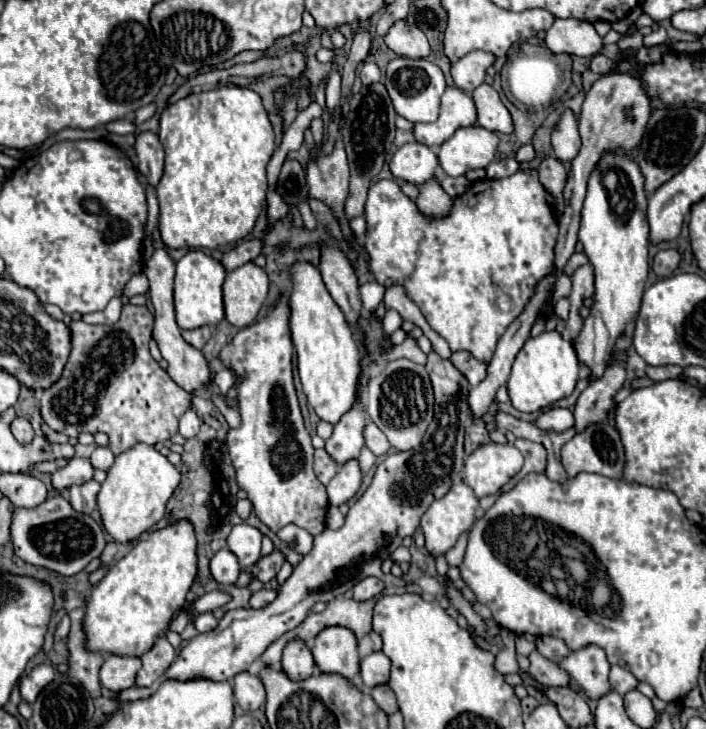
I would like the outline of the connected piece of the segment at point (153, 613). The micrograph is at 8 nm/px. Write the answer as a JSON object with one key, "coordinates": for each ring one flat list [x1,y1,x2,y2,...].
{"coordinates":[[181,520,181,524,173,524,173,528,163,528,151,532,145,540,135,544,121,560,117,560,109,572,91,588,91,596,87,600,83,632,85,632,85,648,89,652,109,652,117,656,143,656,149,652,159,634,163,634,171,620,185,606,185,596,197,574,197,540,193,540,193,528]]}

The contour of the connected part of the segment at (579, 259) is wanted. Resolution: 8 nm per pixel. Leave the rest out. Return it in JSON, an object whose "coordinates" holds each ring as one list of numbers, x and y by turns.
{"coordinates":[[575,252,575,254,569,258,569,262,565,264,565,270,563,270,563,272,565,272,567,276,571,276,571,274,573,274,579,266,583,266,583,264,587,264,587,256,585,256,583,252,581,252,581,254]]}

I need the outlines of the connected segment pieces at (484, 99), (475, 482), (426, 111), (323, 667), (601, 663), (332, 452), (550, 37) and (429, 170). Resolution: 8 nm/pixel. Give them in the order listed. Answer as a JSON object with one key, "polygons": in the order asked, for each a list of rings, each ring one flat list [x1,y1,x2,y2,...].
{"polygons":[[[489,84,477,86,473,92,473,102,477,108,477,122,479,126,493,130,493,132,503,132,503,134,513,134,513,122,511,114,501,102,497,90]],[[485,444,465,460,465,482,477,498,497,494,523,466,513,444]],[[395,58,389,62,383,84,393,100,395,112,409,122,433,122,439,116,439,100,445,92,445,76,429,60,411,60,411,58]],[[325,628,315,638,313,660,319,672,339,674,353,680,359,674,359,652,353,632,347,628]],[[585,646,577,652,571,652,565,660,559,662,561,668,569,672,569,676,583,688,583,692,591,700,599,700,611,692,609,686,609,662,603,648]],[[363,402,349,412,349,416,341,418,341,424,335,426,329,440,325,440,327,454,335,460,337,466,343,466,349,460,357,460,363,448,361,428,365,426,365,406]],[[577,18,555,20,547,30,545,44,555,54,575,54,575,56,595,56,603,48,601,36,595,32,591,22]],[[409,142,393,154,389,166,395,178,421,186,433,178,437,168,437,154,425,144]]]}

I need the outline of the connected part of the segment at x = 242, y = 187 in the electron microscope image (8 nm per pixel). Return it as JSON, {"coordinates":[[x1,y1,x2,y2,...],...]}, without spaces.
{"coordinates":[[221,86,217,90,209,90,209,92,201,92,201,94,189,94,187,98,181,98,173,104,169,104,163,112,161,112,161,124,159,124,159,138,163,142,165,148,165,170,163,176,157,184,157,196,159,196,159,206,161,206,161,214,159,214,159,232,161,238,165,242,167,248,217,248,217,246,225,246,231,242,237,242,241,238,245,238,253,226,257,216,263,210,265,204,265,192,267,192,267,176,265,176,265,168,267,162,275,150,275,132,273,126,269,122,267,110,261,104,259,94,255,94,249,88,241,88,241,86]]}

